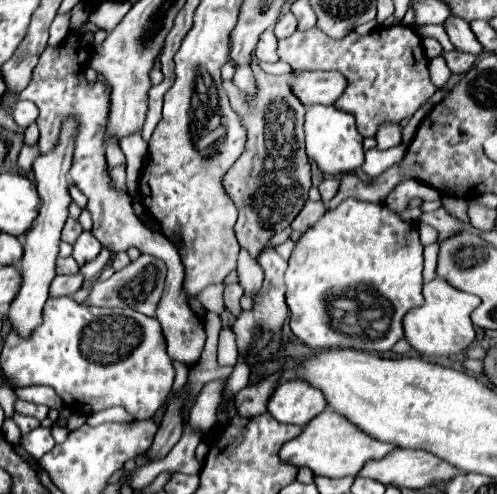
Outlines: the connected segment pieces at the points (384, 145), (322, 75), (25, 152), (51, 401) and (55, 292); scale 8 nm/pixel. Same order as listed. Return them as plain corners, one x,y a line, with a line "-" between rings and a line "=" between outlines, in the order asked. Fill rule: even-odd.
383,122
375,134
375,140
377,140
377,148
379,150
387,150
391,146
397,146
401,144
403,140
403,128
401,124
397,122
=
293,72
291,92
303,102
303,106
323,104
331,106
347,86
347,80
339,72
=
23,146
21,152
19,152
19,160
17,160
19,168
21,168
23,172
29,172
29,170
31,170
31,164
33,164
33,160
35,160
35,156
39,156
37,146
33,146
33,148
=
27,386
27,388
17,388
15,390
17,398
33,402
33,404
45,404
49,408
63,408
63,400
59,400
59,396
55,396
53,388
47,386
=
69,274
69,276
55,276
51,282
51,296
71,296
75,290
83,286
83,274

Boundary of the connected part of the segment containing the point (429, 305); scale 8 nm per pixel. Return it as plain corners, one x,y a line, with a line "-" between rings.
441,276
423,284
423,298
425,298
425,302
419,308
413,308
403,316
405,340
421,354
451,356
451,354
465,352
467,346
475,338
473,322
469,316
479,306
481,300
473,294
467,294
467,292
453,288

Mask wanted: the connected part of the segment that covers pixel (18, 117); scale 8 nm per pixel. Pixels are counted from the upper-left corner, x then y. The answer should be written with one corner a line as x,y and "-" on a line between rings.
19,100
13,106
13,120
23,128
33,124
37,120
37,116
39,116
39,108
35,104
31,104
29,100

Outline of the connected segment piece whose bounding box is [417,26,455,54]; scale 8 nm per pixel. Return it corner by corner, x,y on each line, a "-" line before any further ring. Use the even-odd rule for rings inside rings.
417,26
417,28
423,28
423,36
431,36
435,40
439,40
439,44
443,46
443,54
455,50
455,46
451,44
451,40
449,40
449,36
447,36
443,26

